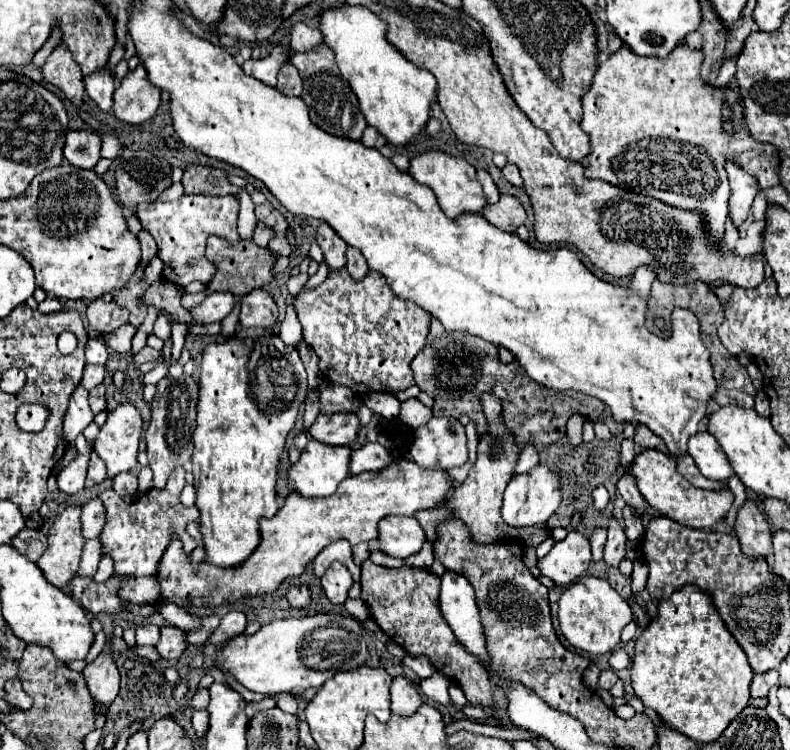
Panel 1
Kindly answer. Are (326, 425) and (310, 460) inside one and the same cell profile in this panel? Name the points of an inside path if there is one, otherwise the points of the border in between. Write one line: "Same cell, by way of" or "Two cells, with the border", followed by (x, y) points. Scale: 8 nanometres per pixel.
Two cells, with the border (311, 439), (316, 439), (320, 442), (323, 442), (324, 444), (329, 444), (332, 446), (354, 446)

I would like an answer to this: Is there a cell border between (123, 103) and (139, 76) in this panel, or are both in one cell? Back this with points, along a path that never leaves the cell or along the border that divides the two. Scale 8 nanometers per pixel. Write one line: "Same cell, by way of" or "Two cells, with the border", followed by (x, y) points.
Same cell, by way of (128, 88)

